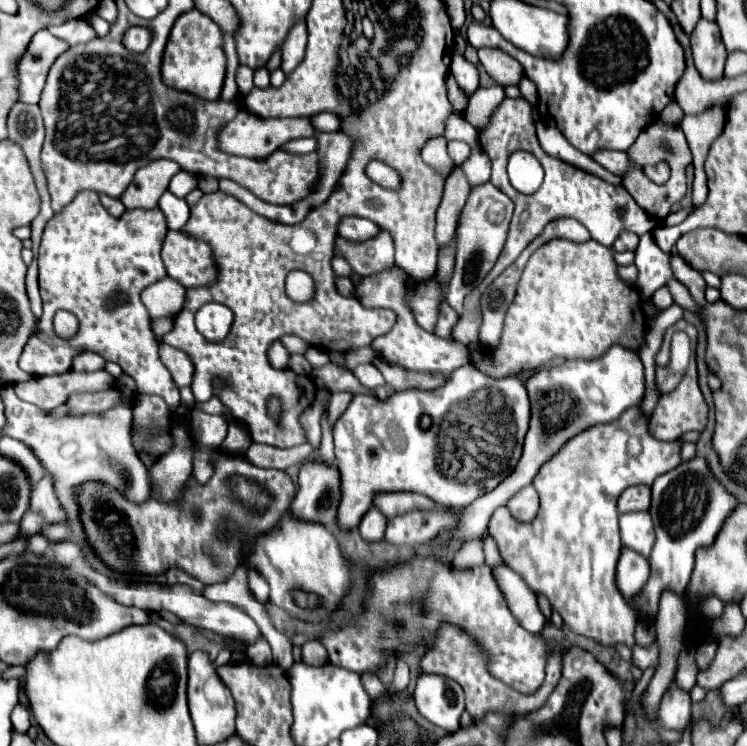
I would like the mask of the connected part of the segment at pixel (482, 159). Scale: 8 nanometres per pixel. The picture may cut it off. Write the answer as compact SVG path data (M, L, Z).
M473 148L469 160L461 166L461 170L465 172L471 186L485 184L489 182L489 176L491 176L491 160L481 148Z

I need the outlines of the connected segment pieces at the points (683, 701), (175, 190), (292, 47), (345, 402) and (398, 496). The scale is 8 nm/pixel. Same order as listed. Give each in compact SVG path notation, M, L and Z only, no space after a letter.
M675 680L671 682L671 688L663 694L661 706L659 706L659 724L667 730L685 730L685 726L691 722L691 698L689 692L683 692Z
M181 170L181 172L177 172L177 174L171 178L167 190L169 190L171 194L175 194L177 198L185 198L185 196L193 190L193 186L195 186L195 180L191 178L191 174L185 172L185 170Z
M297 20L289 30L287 40L283 42L281 68L285 74L289 74L303 60L305 44L307 44L307 26L305 26L305 20Z
M337 392L337 394L331 396L331 404L329 404L329 422L331 422L331 424L333 424L333 422L341 416L341 412L349 406L351 398L353 398L353 396L350 392Z
M389 492L375 496L375 508L379 508L387 518L393 518L415 508L439 508L439 504L413 492Z

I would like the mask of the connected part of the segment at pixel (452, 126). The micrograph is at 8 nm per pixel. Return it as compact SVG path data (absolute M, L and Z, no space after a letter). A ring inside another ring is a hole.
M451 116L447 122L445 130L447 140L461 140L467 143L471 148L478 146L479 132L461 116Z

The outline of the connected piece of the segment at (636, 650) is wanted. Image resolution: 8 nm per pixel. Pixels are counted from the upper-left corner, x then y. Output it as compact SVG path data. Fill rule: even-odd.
M657 642L649 644L649 646L633 646L633 665L642 671L653 667L656 668L659 663L659 646Z

